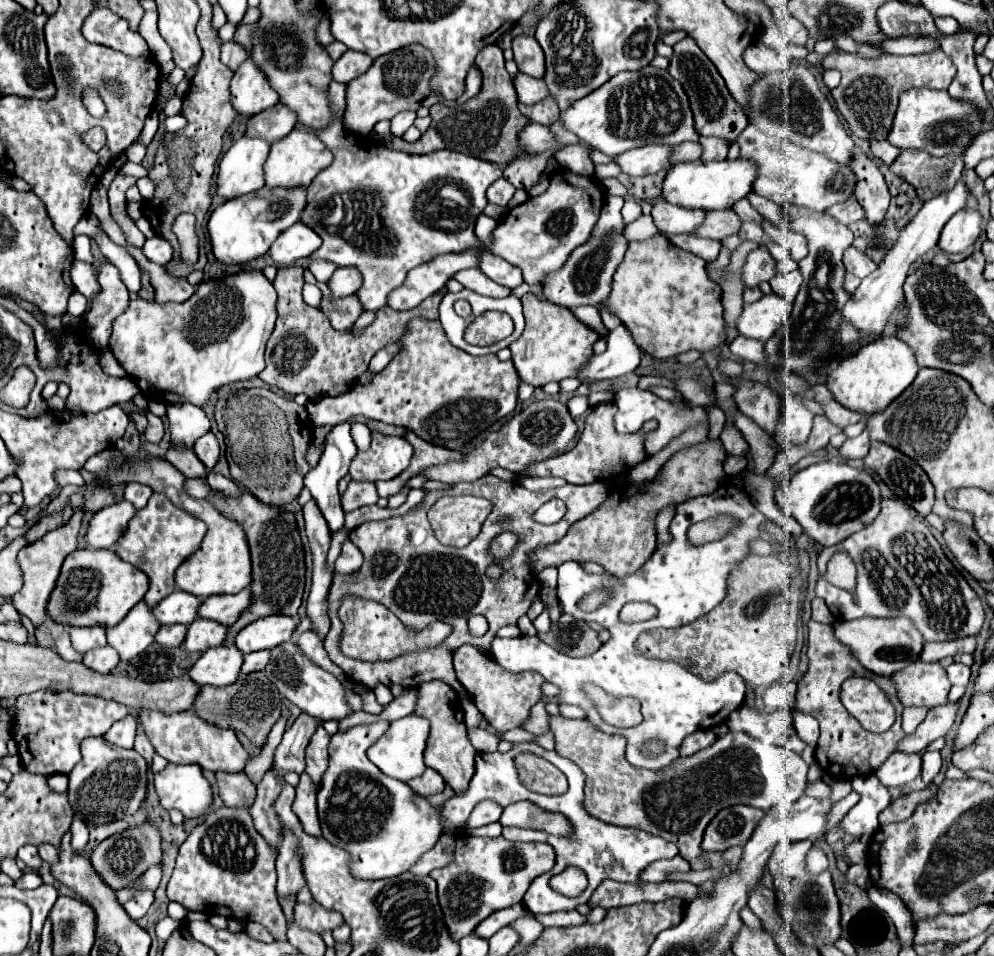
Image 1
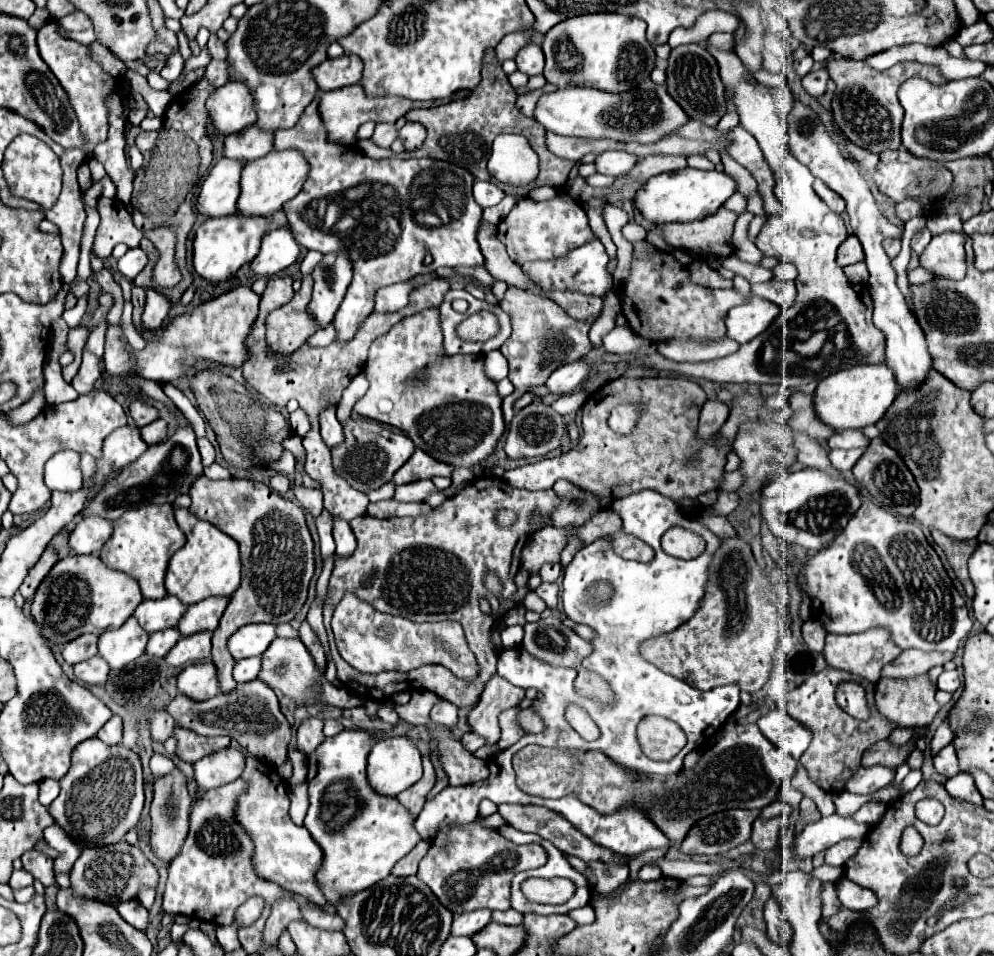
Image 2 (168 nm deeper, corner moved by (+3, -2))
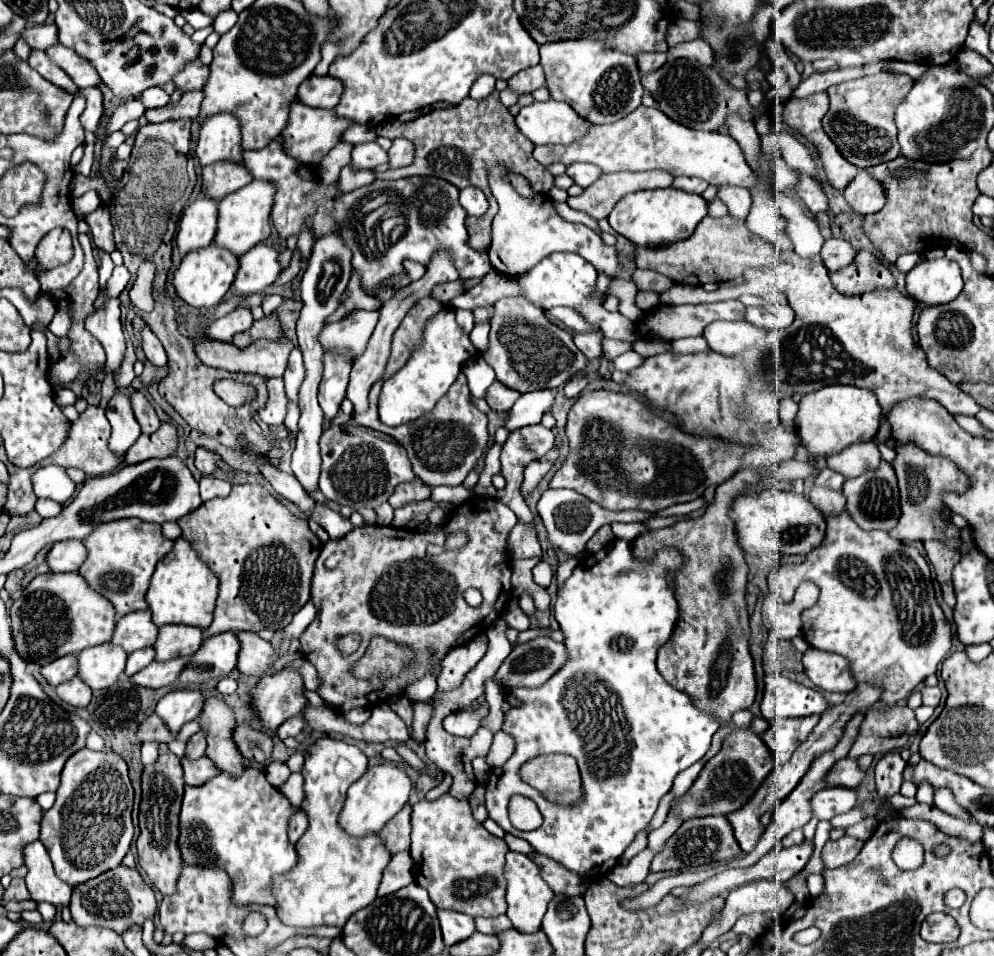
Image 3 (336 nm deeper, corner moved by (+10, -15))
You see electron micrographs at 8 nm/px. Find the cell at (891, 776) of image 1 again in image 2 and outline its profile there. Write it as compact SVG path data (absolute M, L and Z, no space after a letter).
M870 766L870 768L860 768L856 770L844 784L846 792L852 794L872 794L894 780L894 770L884 768L884 766Z

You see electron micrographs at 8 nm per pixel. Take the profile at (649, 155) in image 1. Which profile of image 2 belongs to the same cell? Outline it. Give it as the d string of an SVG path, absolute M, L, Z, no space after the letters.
M604 152L600 156L596 156L594 166L600 174L618 178L622 174L626 174L634 164L638 162L638 158L634 158L634 154L626 154L626 152Z

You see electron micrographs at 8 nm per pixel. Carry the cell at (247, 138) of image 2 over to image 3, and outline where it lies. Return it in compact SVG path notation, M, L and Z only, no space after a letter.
M243 161L239 163L213 163L203 169L203 191L205 195L221 201L231 191L253 181L253 175L247 173Z

